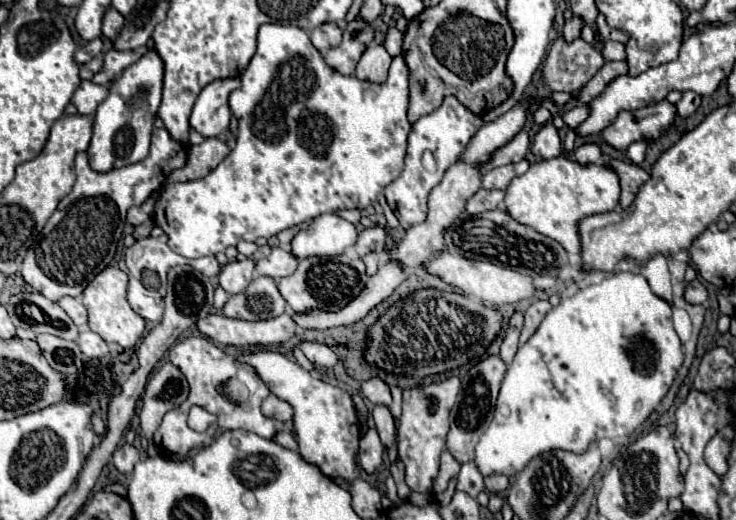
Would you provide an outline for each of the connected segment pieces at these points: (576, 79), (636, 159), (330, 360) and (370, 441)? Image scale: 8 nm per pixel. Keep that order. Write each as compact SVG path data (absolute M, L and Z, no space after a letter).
M558 35L550 41L546 59L542 63L542 81L552 91L578 91L582 89L604 65L604 57L584 39L566 41Z
M634 141L628 147L628 159L632 163L642 163L644 161L644 153L646 153L646 143L644 141Z
M302 341L298 347L300 347L300 351L308 357L308 361L312 361L314 365L332 369L332 367L338 363L338 355L336 355L328 345L324 345L324 343Z
M370 427L360 439L360 465L362 465L362 469L368 473L376 471L382 463L382 455L384 455L384 445L378 439L378 431L374 427Z

